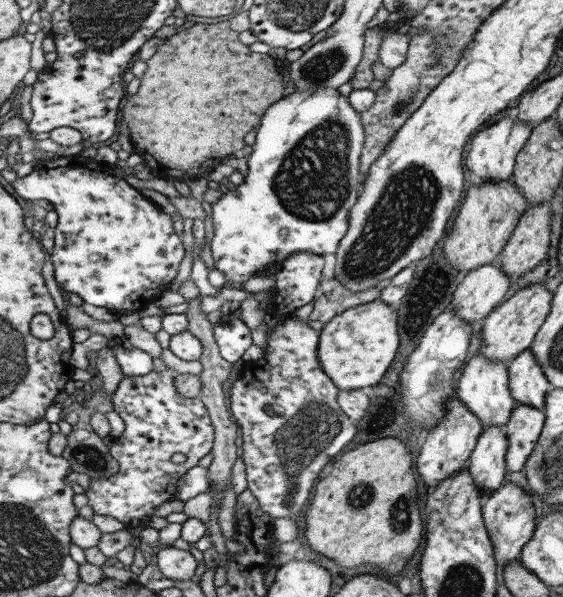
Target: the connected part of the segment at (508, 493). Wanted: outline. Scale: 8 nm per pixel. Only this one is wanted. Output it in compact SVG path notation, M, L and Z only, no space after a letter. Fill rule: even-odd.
M508 481L503 482L496 491L484 496L481 507L482 521L493 547L496 566L504 567L513 559L518 558L523 545L533 535L538 518L535 516L531 501L532 497L524 488Z

